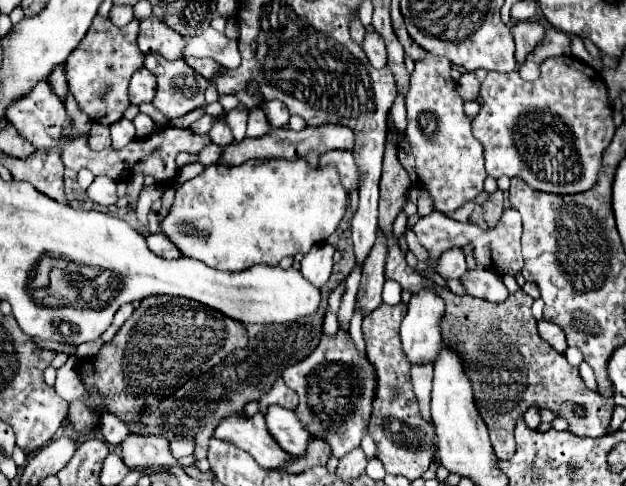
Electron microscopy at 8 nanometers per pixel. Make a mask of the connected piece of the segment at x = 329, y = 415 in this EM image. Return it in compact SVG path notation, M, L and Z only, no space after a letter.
M340 330L336 336L322 336L318 348L306 360L286 368L282 378L300 398L300 404L294 410L296 416L314 436L324 436L328 440L336 458L342 458L346 452L360 446L372 410L376 372L370 360L356 352L350 334Z

